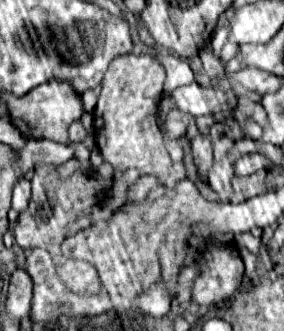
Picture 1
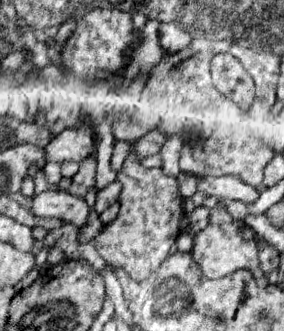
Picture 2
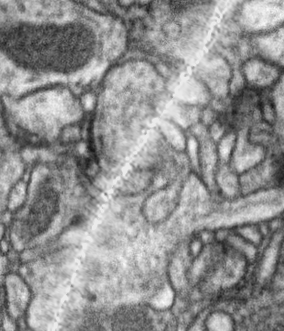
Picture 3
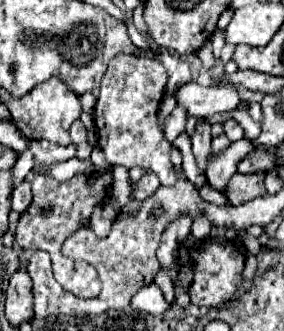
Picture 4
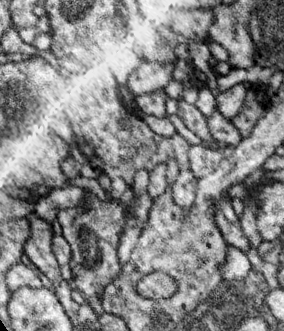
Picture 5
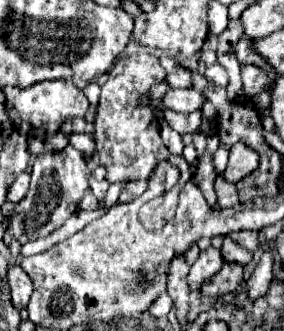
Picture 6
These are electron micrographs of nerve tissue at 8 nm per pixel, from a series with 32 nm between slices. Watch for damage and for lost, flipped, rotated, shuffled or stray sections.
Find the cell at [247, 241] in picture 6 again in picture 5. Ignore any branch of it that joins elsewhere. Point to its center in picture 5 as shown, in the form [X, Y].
[276, 162]

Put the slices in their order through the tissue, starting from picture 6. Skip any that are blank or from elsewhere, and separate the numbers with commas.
6, 3, 5, 1, 4, 2

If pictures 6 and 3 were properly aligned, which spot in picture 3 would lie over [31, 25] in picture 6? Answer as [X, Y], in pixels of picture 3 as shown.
[28, 32]

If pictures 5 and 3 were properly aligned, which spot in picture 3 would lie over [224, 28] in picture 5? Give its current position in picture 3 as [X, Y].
[283, 93]

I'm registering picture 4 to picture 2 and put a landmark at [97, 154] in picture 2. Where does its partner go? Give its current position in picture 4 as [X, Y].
[196, 161]

